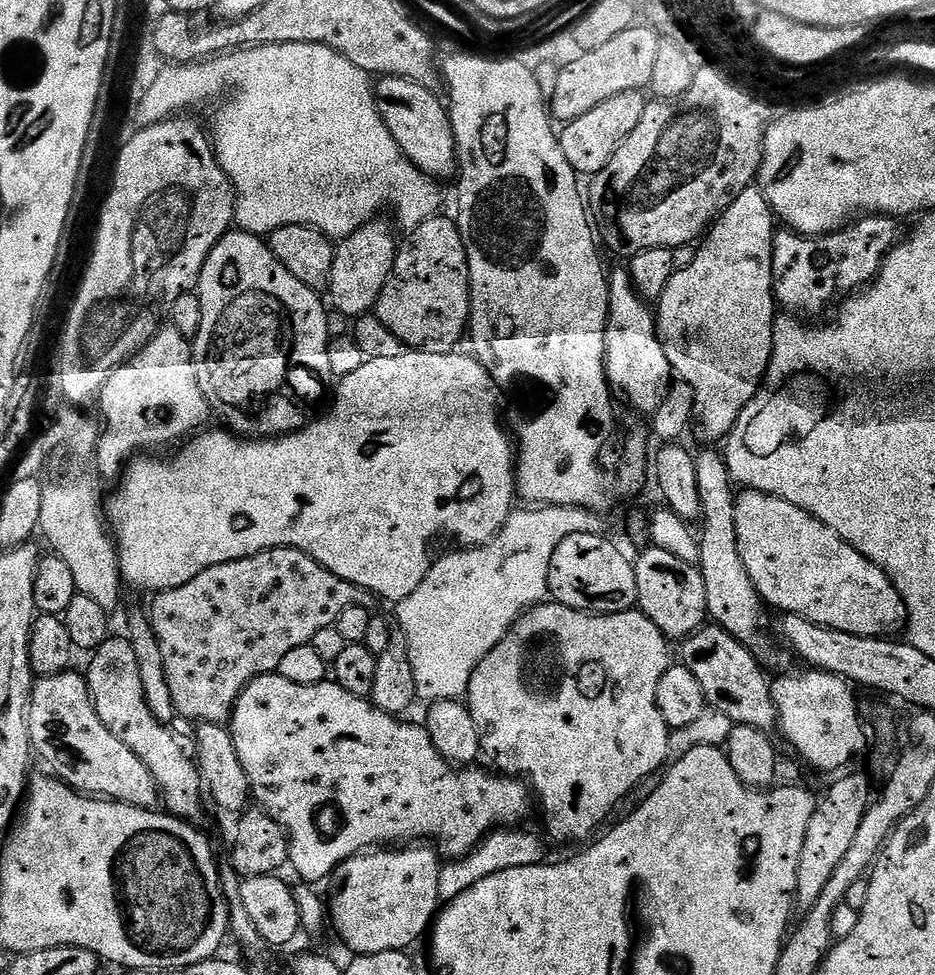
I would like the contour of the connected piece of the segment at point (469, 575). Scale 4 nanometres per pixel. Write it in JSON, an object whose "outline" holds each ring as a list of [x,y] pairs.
{"outline":[[[520,506],[517,507],[498,530],[498,534],[490,542],[477,548],[453,550],[433,563],[431,570],[422,578],[422,586],[410,594],[410,598],[399,601],[395,605],[396,620],[399,631],[403,632],[408,643],[410,666],[414,670],[414,686],[417,697],[421,701],[458,700],[463,701],[468,695],[470,678],[474,670],[506,638],[516,621],[528,609],[543,604],[549,599],[548,571],[550,558],[562,538],[570,538],[570,534],[607,533],[608,524],[598,512],[588,512],[576,506]]]}

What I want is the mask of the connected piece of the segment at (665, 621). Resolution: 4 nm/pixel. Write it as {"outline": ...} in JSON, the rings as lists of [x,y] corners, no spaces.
{"outline":[[[655,546],[645,547],[641,552],[644,553],[634,560],[638,582],[636,602],[639,611],[643,612],[646,618],[650,618],[650,622],[654,622],[654,626],[658,626],[658,630],[662,630],[662,634],[672,642],[683,641],[699,628],[705,627],[709,619],[706,582],[699,567],[687,565]]]}

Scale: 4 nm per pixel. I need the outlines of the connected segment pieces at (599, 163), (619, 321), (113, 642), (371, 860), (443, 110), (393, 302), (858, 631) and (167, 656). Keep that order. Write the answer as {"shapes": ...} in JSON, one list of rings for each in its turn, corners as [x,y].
{"shapes":[[[[638,91],[606,98],[606,102],[594,106],[594,110],[590,110],[589,113],[582,114],[582,118],[569,120],[559,129],[562,154],[566,154],[566,162],[570,162],[577,177],[591,178],[606,170],[610,158],[618,154],[622,142],[626,142],[626,138],[634,134],[638,122],[642,122],[642,114],[646,114],[646,106],[650,102],[649,97],[644,95],[643,91]]],[[[627,271],[612,272],[608,278],[608,329],[604,369],[612,391],[636,412],[651,414],[662,406],[662,398],[674,383],[674,373],[664,353],[660,335],[656,333],[656,318],[649,301],[637,294]]],[[[109,638],[101,648],[97,648],[91,657],[92,665],[86,671],[88,689],[92,695],[92,705],[106,725],[106,730],[130,746],[142,762],[146,762],[146,770],[154,778],[159,799],[163,807],[171,815],[180,819],[196,822],[204,812],[206,793],[200,782],[200,769],[191,755],[184,753],[182,745],[169,725],[158,722],[154,714],[150,714],[150,706],[146,706],[146,694],[142,690],[142,678],[138,675],[138,658],[134,658],[132,643],[127,638]]],[[[408,846],[405,852],[392,850],[369,850],[359,856],[351,856],[339,869],[338,877],[344,885],[330,900],[330,924],[336,927],[340,940],[349,948],[349,953],[365,956],[383,952],[402,952],[411,949],[411,944],[420,935],[431,929],[442,901],[438,882],[442,867],[441,857],[432,846]]],[[[385,76],[374,84],[376,108],[382,114],[390,134],[394,134],[394,142],[414,162],[418,170],[422,170],[433,180],[445,182],[457,175],[458,157],[456,155],[456,139],[448,110],[443,99],[435,95],[433,89],[425,84],[408,80],[405,76]]],[[[437,214],[422,222],[422,226],[411,229],[399,245],[396,261],[392,267],[392,276],[380,291],[380,297],[374,309],[374,315],[412,350],[422,352],[450,352],[457,347],[460,339],[465,339],[466,329],[472,314],[472,291],[468,277],[468,255],[462,242],[460,227],[455,219]]],[[[753,488],[737,491],[734,496],[734,530],[738,538],[738,554],[742,554],[742,566],[750,574],[750,582],[758,590],[765,605],[781,608],[784,614],[798,614],[823,628],[842,630],[855,636],[887,637],[896,627],[905,623],[908,611],[890,582],[888,575],[870,558],[858,554],[830,526],[818,522],[806,510],[794,506],[777,496],[759,492]]],[[[271,548],[265,552],[254,554],[250,558],[210,566],[210,570],[202,570],[202,574],[198,574],[198,578],[190,578],[190,582],[186,582],[186,586],[178,586],[174,590],[155,593],[153,600],[156,601],[152,604],[152,612],[150,611],[150,623],[158,638],[158,646],[162,649],[162,662],[166,668],[166,683],[170,686],[170,698],[174,698],[174,710],[177,717],[183,718],[185,716],[186,719],[192,720],[191,722],[196,724],[227,725],[231,721],[232,711],[244,687],[260,676],[273,675],[279,669],[282,658],[286,658],[286,654],[290,654],[290,650],[294,650],[303,644],[311,644],[322,627],[320,616],[330,615],[329,617],[331,617],[333,614],[339,613],[342,606],[350,604],[367,605],[370,596],[363,588],[338,578],[338,574],[330,574],[330,570],[323,568],[318,561],[310,558],[302,550],[297,548]]]]}

